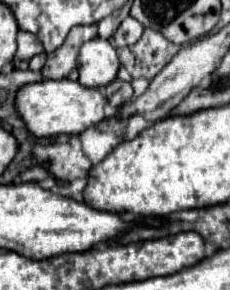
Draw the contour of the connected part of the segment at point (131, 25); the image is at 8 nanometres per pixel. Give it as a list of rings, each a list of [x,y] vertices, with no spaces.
[[[126,17],[126,19],[122,21],[122,25],[118,27],[118,31],[114,33],[114,43],[116,43],[116,47],[128,47],[128,45],[136,43],[136,41],[140,39],[142,31],[144,31],[144,27],[142,27],[136,19]]]

